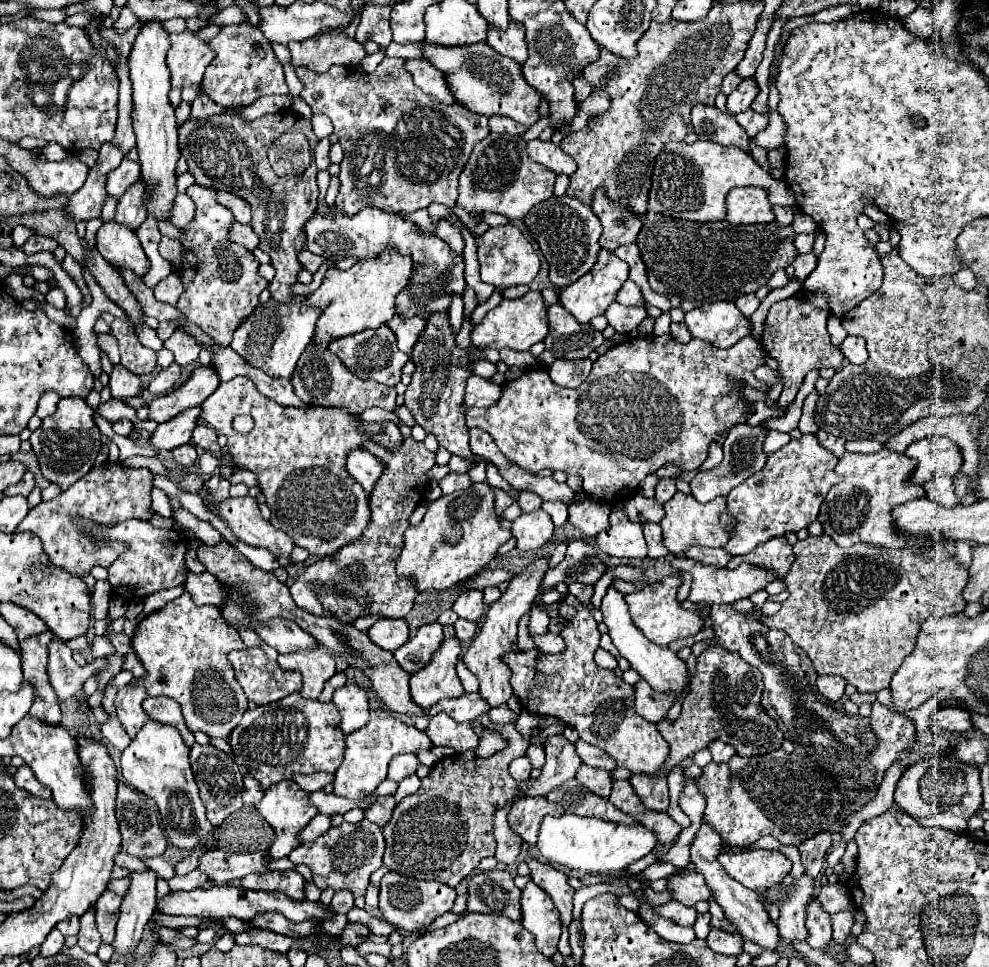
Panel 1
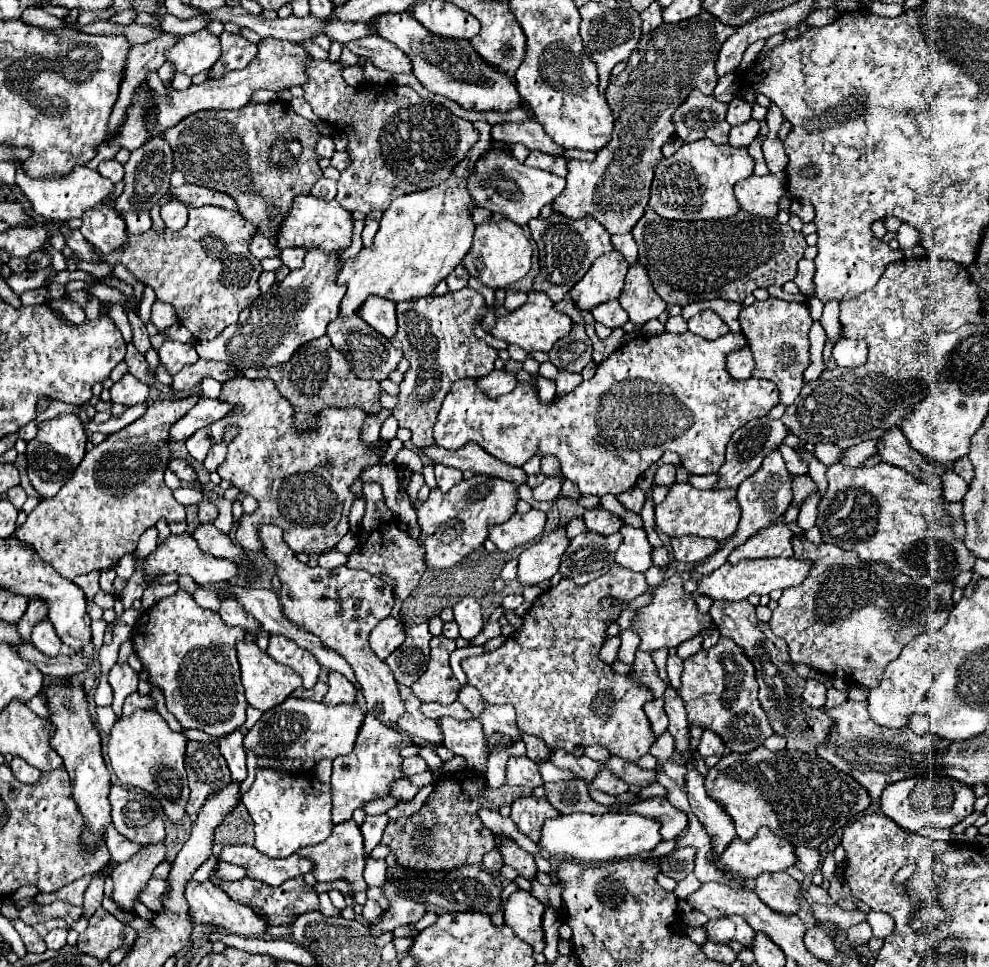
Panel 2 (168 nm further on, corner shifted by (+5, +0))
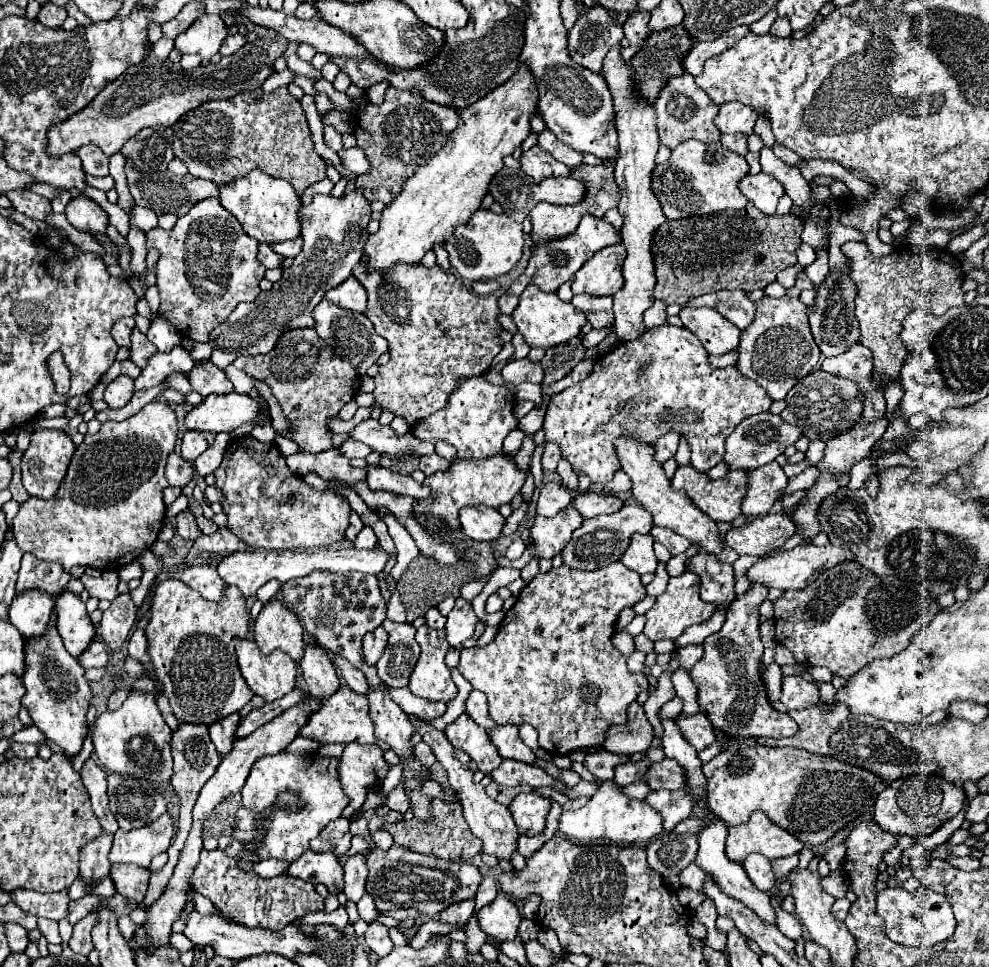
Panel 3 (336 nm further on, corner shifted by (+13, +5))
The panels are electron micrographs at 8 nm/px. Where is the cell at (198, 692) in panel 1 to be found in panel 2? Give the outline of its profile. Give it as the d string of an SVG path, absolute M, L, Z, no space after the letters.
M177 590L173 596L161 598L143 612L133 626L135 652L149 670L151 682L165 694L167 710L183 728L197 728L209 736L221 738L245 724L247 698L241 686L241 670L237 662L237 640L245 638L239 626L227 626L221 616L197 606L193 596Z

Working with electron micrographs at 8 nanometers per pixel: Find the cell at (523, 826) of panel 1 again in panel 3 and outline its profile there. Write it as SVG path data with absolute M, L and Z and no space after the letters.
M519 793L515 801L509 805L509 811L515 819L515 825L521 835L537 835L545 827L545 817L551 809L549 799L537 793Z

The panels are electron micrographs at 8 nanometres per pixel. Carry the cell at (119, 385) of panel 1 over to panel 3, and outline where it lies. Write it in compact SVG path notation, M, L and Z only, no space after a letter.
M119 375L115 381L111 381L105 389L105 403L111 409L123 407L129 403L129 399L135 393L135 379L127 377L127 375Z

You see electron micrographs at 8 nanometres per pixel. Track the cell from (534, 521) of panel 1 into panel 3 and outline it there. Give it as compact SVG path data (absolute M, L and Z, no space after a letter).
M465 507L459 513L463 533L473 541L493 541L499 539L505 517L491 507Z

